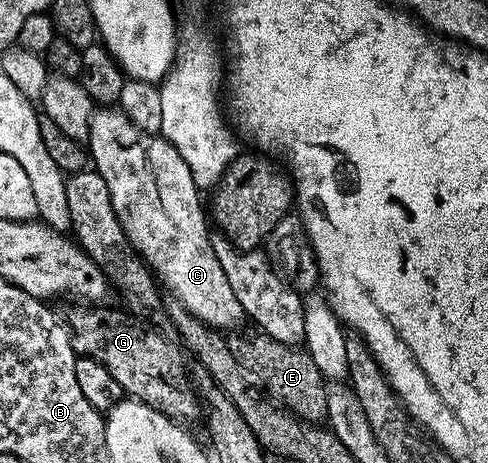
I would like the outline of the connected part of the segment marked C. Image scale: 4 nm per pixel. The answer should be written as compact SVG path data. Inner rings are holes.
M99 108L92 113L86 145L89 147L93 169L103 177L105 184L109 184L109 196L113 200L121 228L144 262L152 271L157 272L162 285L167 285L174 298L208 328L220 332L231 332L239 328L234 326L245 322L245 315L225 277L225 271L221 269L221 260L217 260L213 252L212 235L207 234L209 218L205 213L205 202L204 199L203 202L199 199L201 187L193 180L189 164L181 160L177 148L173 148L173 144L169 144L159 134L141 132L141 128L133 125L118 108Z

